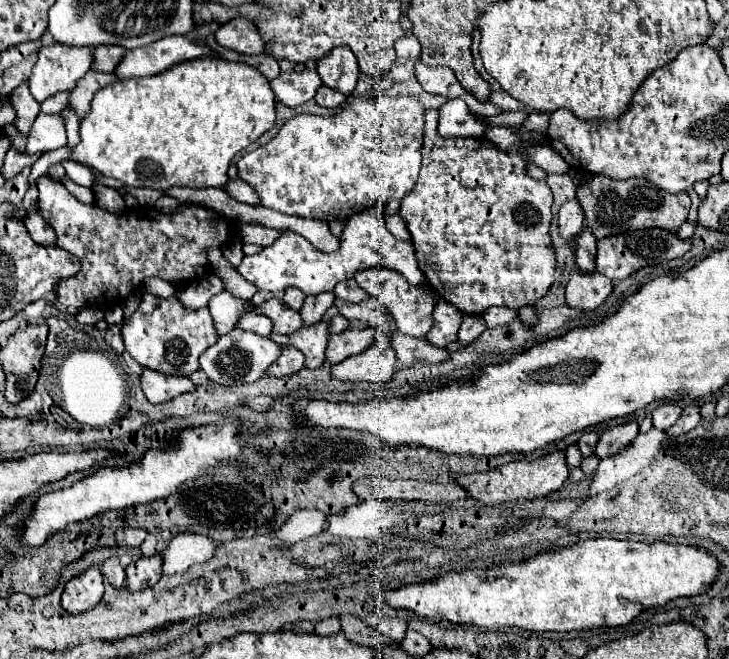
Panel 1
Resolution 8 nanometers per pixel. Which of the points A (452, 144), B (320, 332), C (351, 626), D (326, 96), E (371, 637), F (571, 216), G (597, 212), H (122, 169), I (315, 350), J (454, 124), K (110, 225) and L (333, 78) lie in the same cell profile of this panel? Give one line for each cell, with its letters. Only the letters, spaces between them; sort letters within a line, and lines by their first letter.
A
B I
C E
D
F
G
H
J
K
L

